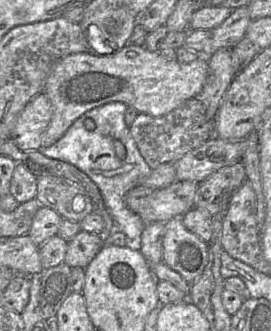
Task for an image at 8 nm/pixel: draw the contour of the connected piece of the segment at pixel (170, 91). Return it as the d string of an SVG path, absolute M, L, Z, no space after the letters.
M126 45L117 52L98 56L88 52L58 60L46 80L43 93L50 99L53 115L43 136L42 147L56 143L85 112L109 102L123 102L138 113L161 117L188 99L197 97L208 75L206 56L190 63L167 60L144 46Z

